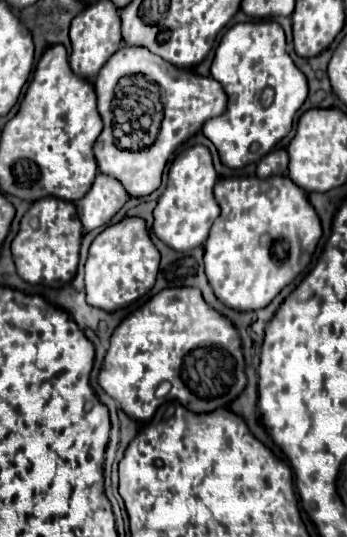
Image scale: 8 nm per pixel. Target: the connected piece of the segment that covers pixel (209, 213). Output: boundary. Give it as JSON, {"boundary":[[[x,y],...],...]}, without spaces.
{"boundary":[[[206,146],[186,148],[174,158],[168,172],[166,190],[154,208],[152,230],[164,244],[168,244],[178,252],[186,252],[206,242],[210,228],[220,214],[220,208],[212,194],[216,180],[218,180],[218,174],[212,166],[212,156]]]}

